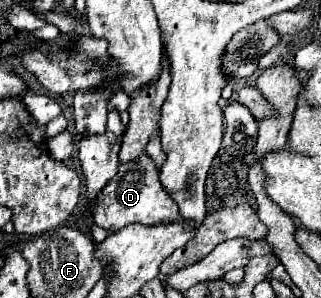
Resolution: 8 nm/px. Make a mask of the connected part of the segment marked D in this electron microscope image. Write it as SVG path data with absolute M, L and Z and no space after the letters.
M147 152L139 154L135 158L137 162L123 162L119 164L117 174L103 186L103 190L95 196L91 214L93 222L105 230L109 228L123 228L127 224L139 222L143 226L159 224L159 222L169 222L169 220L181 220L177 206L171 198L167 198L161 182L159 182L159 170L155 162L149 158Z

